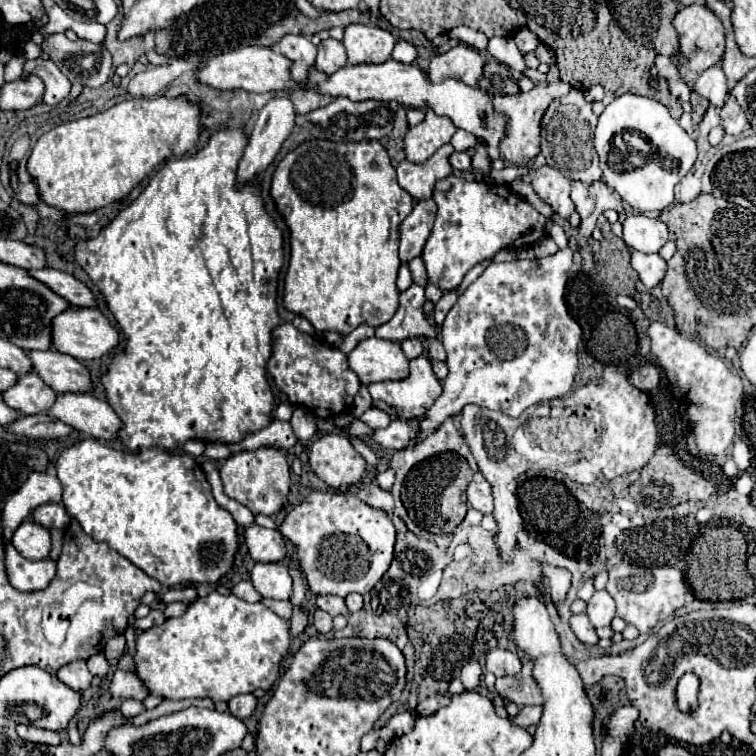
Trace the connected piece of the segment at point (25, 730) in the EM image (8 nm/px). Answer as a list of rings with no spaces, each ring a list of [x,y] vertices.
[[[19,724],[17,726],[17,734],[33,744],[49,744],[49,746],[57,746],[61,742],[57,732],[51,730],[43,730],[43,728],[35,728],[31,724]]]

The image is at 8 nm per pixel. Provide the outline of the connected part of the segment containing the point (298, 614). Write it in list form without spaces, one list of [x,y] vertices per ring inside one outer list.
[[[295,606],[293,608],[293,616],[291,616],[291,634],[293,636],[301,634],[305,630],[305,626],[307,626],[307,614],[301,608]]]

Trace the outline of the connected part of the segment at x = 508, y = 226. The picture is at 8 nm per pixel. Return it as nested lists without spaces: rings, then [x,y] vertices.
[[[449,176],[437,182],[433,200],[437,202],[439,210],[421,258],[427,268],[429,284],[435,284],[443,292],[457,288],[463,276],[481,260],[493,258],[503,248],[523,248],[523,244],[533,246],[547,232],[547,218],[529,202],[511,194],[505,186],[467,182],[457,176]]]

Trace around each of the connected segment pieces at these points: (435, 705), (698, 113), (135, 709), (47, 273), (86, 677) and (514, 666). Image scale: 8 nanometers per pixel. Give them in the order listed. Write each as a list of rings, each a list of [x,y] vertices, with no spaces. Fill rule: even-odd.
[[[433,696],[433,698],[427,698],[423,702],[417,704],[417,712],[423,714],[423,716],[429,716],[429,714],[435,714],[439,708],[447,706],[451,702],[449,696]]]
[[[691,94],[691,104],[693,104],[693,112],[691,112],[693,122],[699,124],[703,114],[705,114],[705,110],[707,110],[707,106],[709,106],[709,102],[703,96],[699,96],[699,94]]]
[[[133,698],[123,700],[123,704],[121,704],[121,712],[123,712],[125,716],[135,716],[135,714],[143,712],[143,704],[141,704],[139,700],[133,700]]]
[[[53,268],[29,270],[29,274],[37,280],[41,280],[43,284],[47,284],[59,296],[67,298],[73,306],[97,308],[97,300],[93,296],[93,292],[81,280],[77,280],[75,276],[71,276],[67,272],[61,272],[61,270],[53,270]]]
[[[81,660],[81,662],[71,662],[67,666],[63,666],[59,672],[57,672],[57,678],[67,684],[69,688],[81,692],[81,690],[87,690],[91,686],[91,672],[87,670],[87,664]]]
[[[495,648],[487,654],[487,670],[495,676],[515,676],[521,670],[521,660],[517,652]]]

